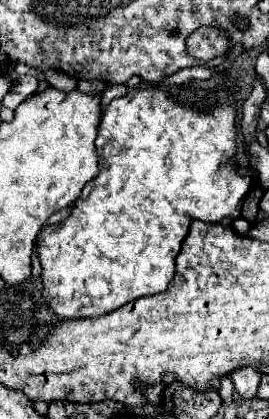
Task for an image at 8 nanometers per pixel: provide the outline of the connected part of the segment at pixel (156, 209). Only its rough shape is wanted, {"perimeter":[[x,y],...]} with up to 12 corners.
{"perimeter":[[235,107],[101,115],[99,173],[35,249],[61,319],[163,293],[237,213]]}

